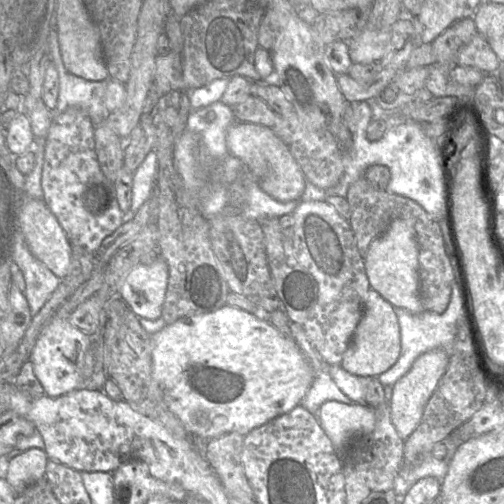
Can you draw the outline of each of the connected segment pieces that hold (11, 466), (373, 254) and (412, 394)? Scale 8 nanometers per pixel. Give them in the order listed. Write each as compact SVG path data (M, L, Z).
M31 448L21 452L8 461L5 480L17 494L45 476L49 460L42 449Z
M394 219L370 244L364 257L366 274L372 289L394 307L417 314L426 311L419 299L419 249L411 220Z
M434 348L420 355L410 370L392 386L391 421L403 440L408 438L419 425L425 406L444 375L447 365L446 351L443 348Z

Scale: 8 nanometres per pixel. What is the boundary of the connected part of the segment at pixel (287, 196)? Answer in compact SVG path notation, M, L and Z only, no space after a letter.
M236 120L227 130L226 142L230 153L244 163L266 193L280 201L301 198L307 179L287 145L269 127Z

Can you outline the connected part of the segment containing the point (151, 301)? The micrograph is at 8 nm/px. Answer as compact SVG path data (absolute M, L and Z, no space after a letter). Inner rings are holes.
M158 257L149 265L133 266L116 292L138 317L157 319L162 315L168 277L167 263Z

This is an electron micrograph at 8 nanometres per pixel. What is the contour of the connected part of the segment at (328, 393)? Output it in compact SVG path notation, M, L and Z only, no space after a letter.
M327 365L315 371L314 379L300 404L312 414L317 414L320 406L326 401L358 404L358 402L353 402L337 387L329 374Z

